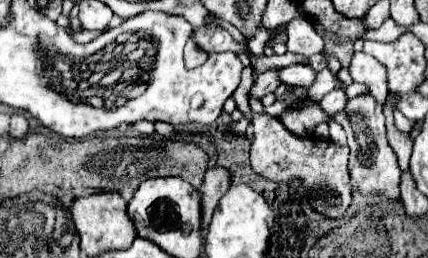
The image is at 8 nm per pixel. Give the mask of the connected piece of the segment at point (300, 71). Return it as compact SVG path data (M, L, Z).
M289 65L279 69L279 79L285 85L309 89L315 81L315 71L309 65Z

